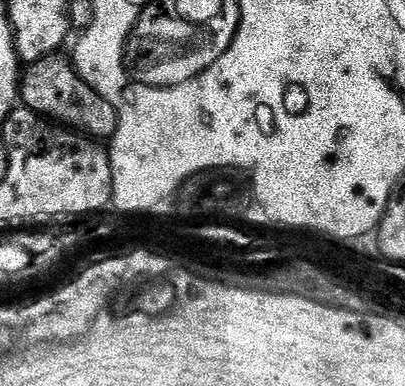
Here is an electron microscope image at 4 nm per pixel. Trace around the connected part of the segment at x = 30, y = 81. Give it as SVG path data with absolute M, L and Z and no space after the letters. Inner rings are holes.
M54 53L24 68L19 80L19 99L36 115L70 128L94 141L109 141L117 131L115 109L93 88L68 58Z

